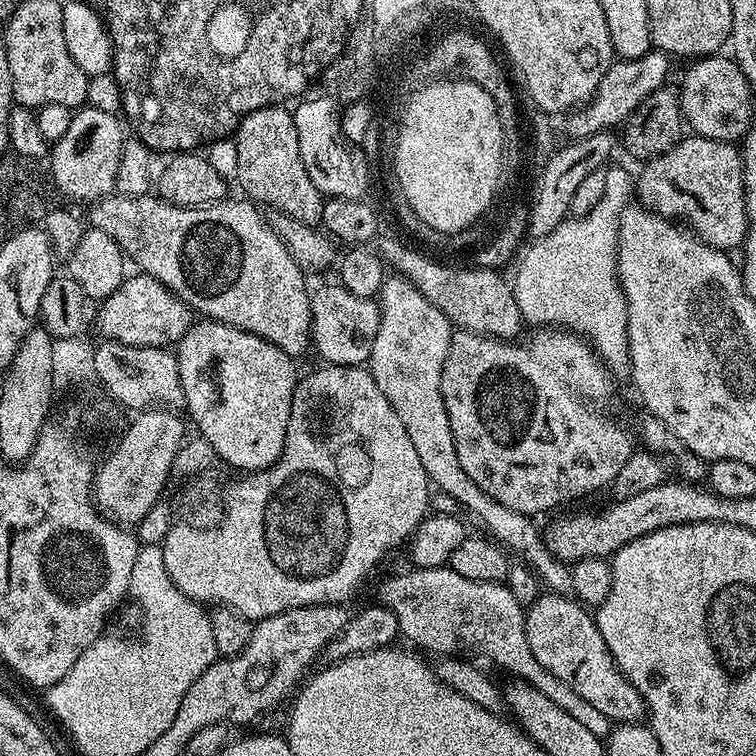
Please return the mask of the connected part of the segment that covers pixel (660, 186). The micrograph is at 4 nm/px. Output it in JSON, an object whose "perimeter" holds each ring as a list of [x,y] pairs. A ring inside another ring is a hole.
{"perimeter":[[[695,134],[685,135],[679,142],[677,142],[668,152],[663,152],[662,155],[654,157],[643,165],[644,168],[640,172],[640,181],[635,181],[634,192],[638,197],[640,195],[639,203],[651,210],[651,212],[658,213],[659,216],[666,216],[675,218],[677,221],[685,222],[688,220],[687,227],[691,229],[695,235],[699,236],[705,244],[709,244],[711,248],[719,248],[721,250],[739,249],[744,243],[746,234],[748,233],[748,211],[746,210],[746,194],[744,193],[744,158],[741,149],[735,143],[726,140],[711,140],[710,138],[702,138]]]}

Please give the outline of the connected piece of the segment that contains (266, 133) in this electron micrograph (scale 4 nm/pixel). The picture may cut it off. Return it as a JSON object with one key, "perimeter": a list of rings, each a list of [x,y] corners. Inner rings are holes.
{"perimeter":[[[284,106],[259,108],[245,116],[235,129],[238,146],[238,174],[235,183],[249,201],[272,212],[290,214],[298,222],[320,224],[325,197],[310,182],[306,166],[302,166],[302,154],[298,150],[298,130],[294,130],[294,118]],[[265,204],[265,205],[264,205]],[[268,207],[268,208],[267,208]]]}

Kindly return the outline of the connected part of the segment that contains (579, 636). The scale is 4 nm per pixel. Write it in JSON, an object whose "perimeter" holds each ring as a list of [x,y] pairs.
{"perimeter":[[[558,592],[540,594],[527,605],[524,621],[530,654],[534,654],[554,678],[575,688],[577,694],[616,724],[639,724],[645,719],[642,694],[624,677],[606,646],[606,638],[602,638],[598,630],[595,615],[578,599]]]}

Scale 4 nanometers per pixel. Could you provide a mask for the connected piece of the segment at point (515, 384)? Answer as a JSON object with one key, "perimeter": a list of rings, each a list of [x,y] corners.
{"perimeter":[[[551,326],[541,327],[533,332],[536,332],[533,336],[525,335],[517,340],[500,340],[496,336],[483,336],[477,332],[453,331],[450,350],[442,366],[442,398],[446,402],[446,414],[450,418],[450,430],[454,434],[456,453],[462,466],[468,470],[468,477],[478,486],[482,486],[482,490],[486,490],[498,502],[502,502],[502,506],[510,506],[510,510],[518,510],[522,514],[536,518],[539,517],[539,512],[548,512],[559,504],[586,495],[587,492],[596,492],[599,488],[607,489],[612,485],[614,478],[618,476],[618,470],[622,470],[626,458],[630,458],[634,451],[634,432],[626,425],[619,424],[614,417],[608,416],[608,406],[616,396],[617,381],[603,360],[596,355],[596,350],[589,341],[574,332]]]}

